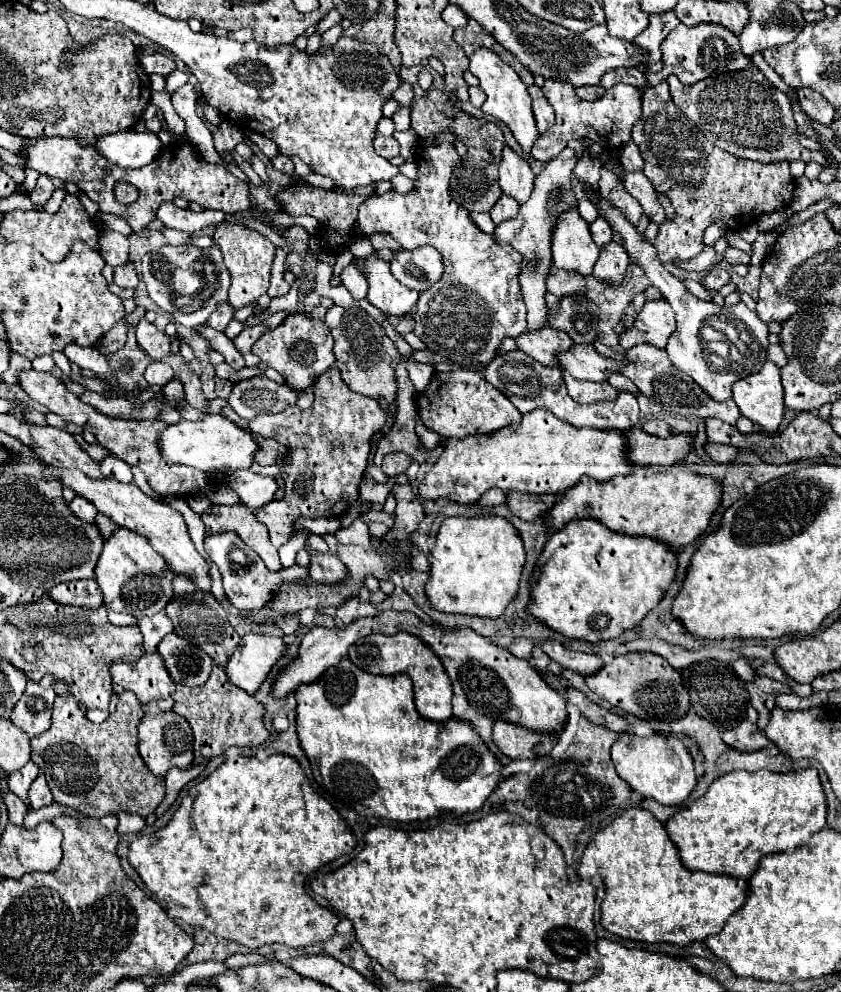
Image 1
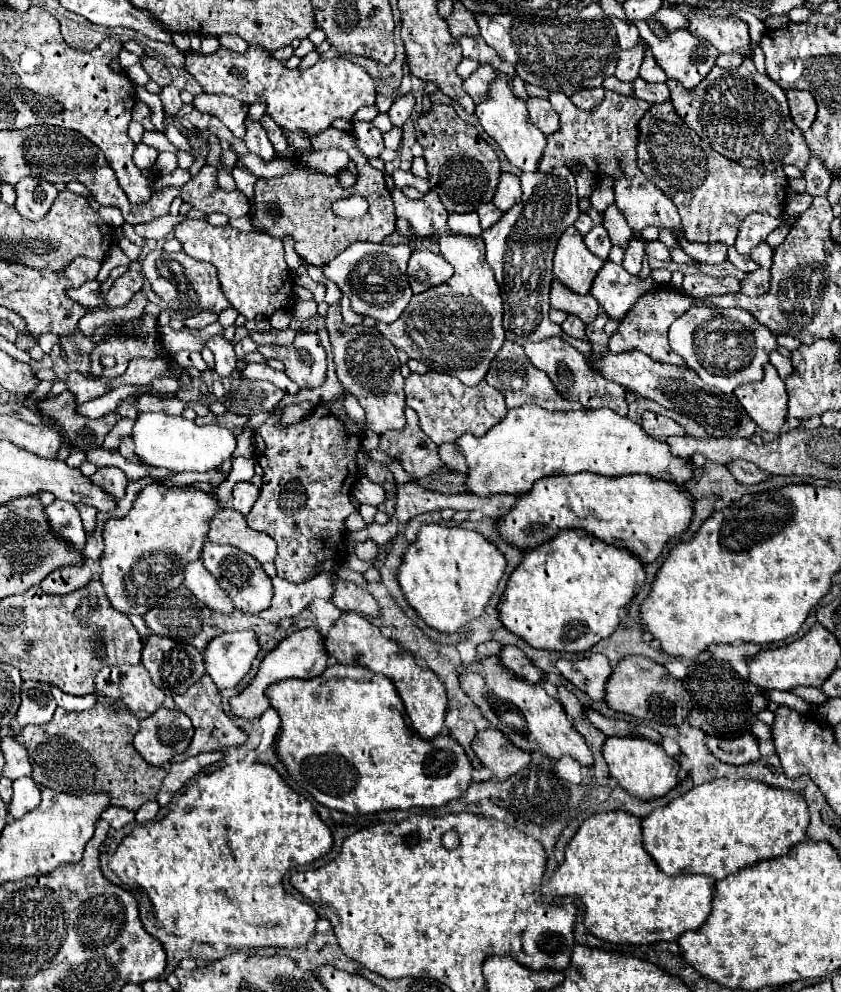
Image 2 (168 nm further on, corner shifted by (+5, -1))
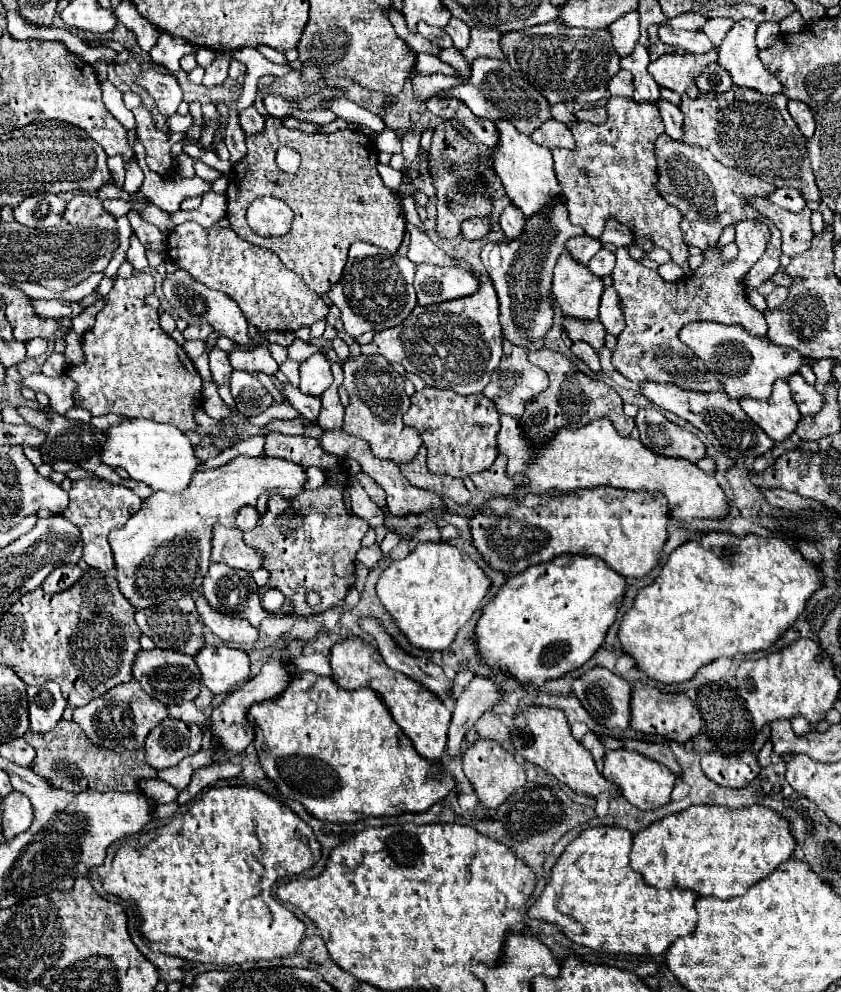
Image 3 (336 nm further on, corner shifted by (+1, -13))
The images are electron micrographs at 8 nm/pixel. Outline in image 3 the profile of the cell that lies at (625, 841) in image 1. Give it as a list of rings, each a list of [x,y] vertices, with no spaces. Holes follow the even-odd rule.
[[[590,827],[580,833],[560,855],[556,865],[552,867],[552,877],[542,891],[540,899],[528,909],[530,919],[544,919],[550,923],[562,925],[562,931],[578,945],[584,945],[594,951],[606,953],[632,953],[632,955],[662,955],[668,947],[680,939],[688,937],[696,931],[696,899],[698,893],[690,889],[672,889],[660,891],[650,887],[644,877],[630,867],[630,851],[632,851],[632,833],[622,827]]]

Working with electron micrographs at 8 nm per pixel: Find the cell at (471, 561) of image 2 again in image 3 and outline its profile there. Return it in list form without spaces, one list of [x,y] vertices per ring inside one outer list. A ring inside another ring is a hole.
[[[424,541],[406,559],[392,561],[382,573],[376,593],[412,645],[444,651],[456,639],[458,629],[482,607],[490,587],[492,579],[468,553],[446,541]]]

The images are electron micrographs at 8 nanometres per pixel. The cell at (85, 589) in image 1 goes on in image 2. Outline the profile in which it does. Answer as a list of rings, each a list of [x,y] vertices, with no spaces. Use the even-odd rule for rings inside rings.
[[[80,563],[80,565],[54,569],[50,575],[46,575],[46,579],[42,579],[40,587],[42,587],[42,591],[52,593],[52,595],[64,595],[64,593],[78,591],[94,577],[98,577],[98,575],[94,575],[86,563]]]

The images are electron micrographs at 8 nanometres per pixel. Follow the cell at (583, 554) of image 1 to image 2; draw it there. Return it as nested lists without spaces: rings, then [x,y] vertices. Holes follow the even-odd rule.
[[[580,529],[560,531],[550,543],[542,543],[528,551],[522,563],[512,571],[506,591],[496,605],[500,623],[514,635],[522,637],[534,649],[560,651],[560,653],[582,653],[614,633],[618,623],[628,615],[628,603],[634,593],[644,585],[642,563],[624,549],[606,545],[604,541],[592,537]]]

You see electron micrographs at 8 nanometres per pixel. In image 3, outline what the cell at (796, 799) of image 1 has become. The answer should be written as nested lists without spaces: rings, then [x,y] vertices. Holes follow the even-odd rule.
[[[690,805],[688,809],[668,815],[650,827],[634,835],[634,847],[630,865],[642,873],[644,881],[656,889],[692,889],[700,895],[712,895],[718,899],[738,897],[748,891],[750,885],[764,879],[780,863],[788,861],[794,853],[796,841],[790,833],[790,823],[762,805],[750,805],[742,809],[730,809],[724,805]]]

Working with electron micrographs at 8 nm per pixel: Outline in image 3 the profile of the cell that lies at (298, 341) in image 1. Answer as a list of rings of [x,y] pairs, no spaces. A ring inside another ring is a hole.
[[[316,353],[302,361],[300,365],[300,385],[298,389],[306,395],[320,397],[332,383],[330,363],[322,353]]]

